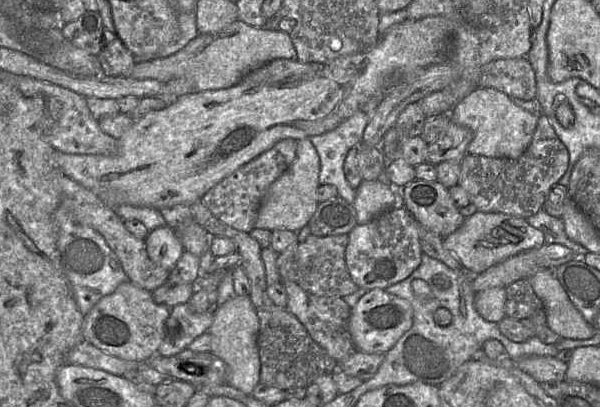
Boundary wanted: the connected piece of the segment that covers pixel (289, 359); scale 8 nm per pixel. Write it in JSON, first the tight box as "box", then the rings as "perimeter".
{"box":[190,201,339,390],"perimeter":[[[197,201],[190,205],[192,214],[210,235],[228,237],[237,245],[241,256],[240,265],[244,268],[250,285],[250,299],[259,318],[257,347],[260,357],[259,382],[281,390],[303,387],[307,388],[316,378],[333,374],[339,363],[331,358],[326,351],[309,335],[304,325],[286,308],[273,303],[267,294],[267,283],[264,263],[261,258],[262,247],[247,232],[237,230],[216,218],[202,203]]]}

